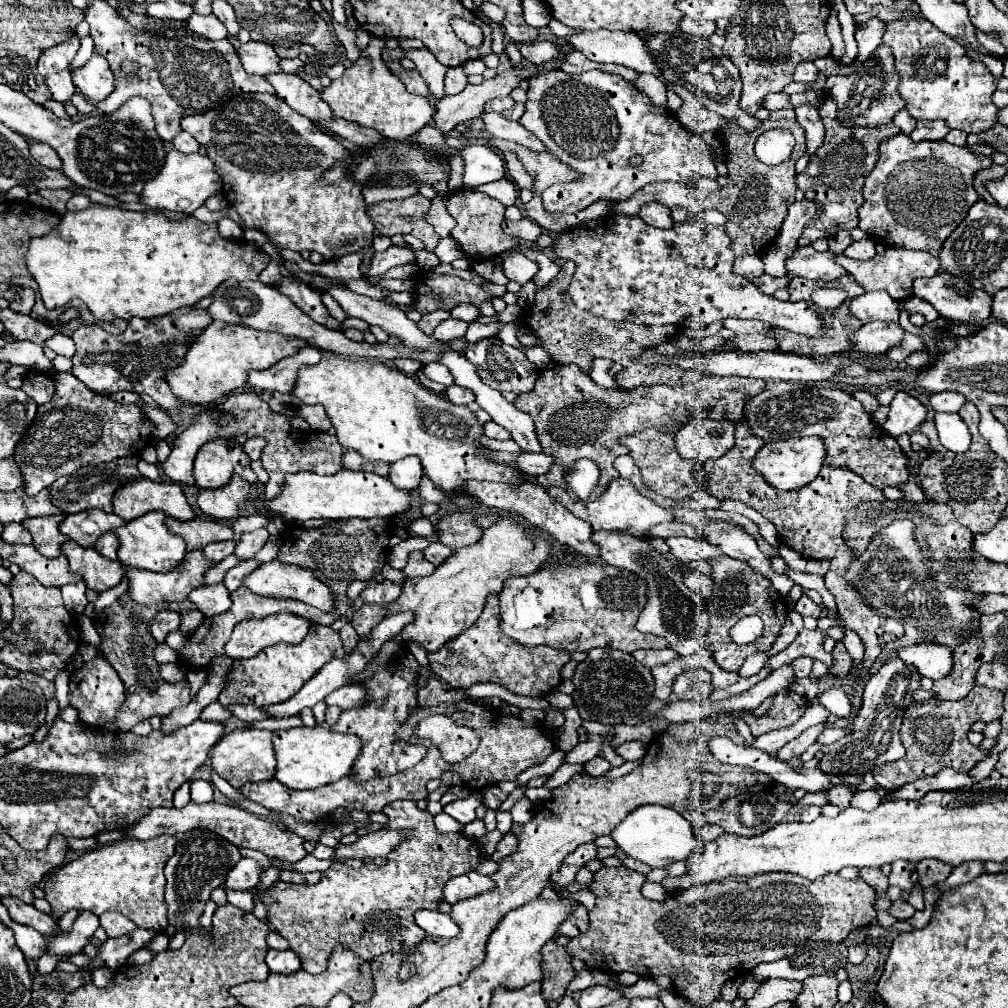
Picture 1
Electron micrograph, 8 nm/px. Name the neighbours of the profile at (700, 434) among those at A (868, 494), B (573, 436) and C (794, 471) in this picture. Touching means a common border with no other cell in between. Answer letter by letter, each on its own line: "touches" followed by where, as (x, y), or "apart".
A: touches (730, 449)
B: touches (706, 418)
C: apart

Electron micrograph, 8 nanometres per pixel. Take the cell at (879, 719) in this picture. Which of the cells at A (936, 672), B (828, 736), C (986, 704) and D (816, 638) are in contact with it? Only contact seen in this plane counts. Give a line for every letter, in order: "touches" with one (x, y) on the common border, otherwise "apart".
A: touches (909, 664)
B: touches (843, 737)
C: touches (899, 737)
D: apart

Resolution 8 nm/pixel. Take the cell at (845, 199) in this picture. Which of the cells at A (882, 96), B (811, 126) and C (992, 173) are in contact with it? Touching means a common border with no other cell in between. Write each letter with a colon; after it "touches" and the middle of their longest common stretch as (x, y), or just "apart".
A: touches (852, 125)
B: touches (824, 132)
C: apart

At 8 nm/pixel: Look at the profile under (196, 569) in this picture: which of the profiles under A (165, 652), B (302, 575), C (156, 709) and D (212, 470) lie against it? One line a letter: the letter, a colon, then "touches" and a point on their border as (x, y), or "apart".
A: apart
B: apart
C: touches (152, 604)
D: apart

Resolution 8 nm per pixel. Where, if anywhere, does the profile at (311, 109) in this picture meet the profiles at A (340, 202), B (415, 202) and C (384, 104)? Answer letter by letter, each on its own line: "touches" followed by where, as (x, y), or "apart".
A: touches (294, 109)
B: apart
C: touches (326, 103)

